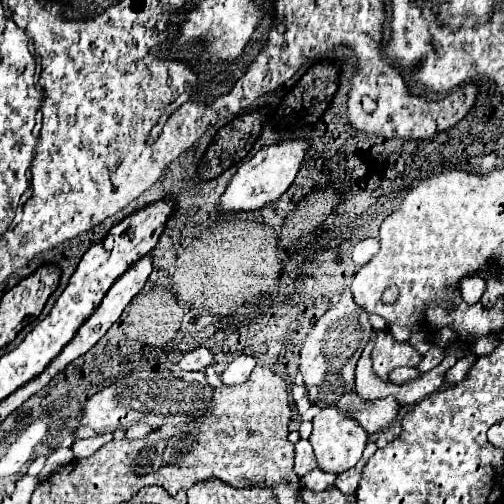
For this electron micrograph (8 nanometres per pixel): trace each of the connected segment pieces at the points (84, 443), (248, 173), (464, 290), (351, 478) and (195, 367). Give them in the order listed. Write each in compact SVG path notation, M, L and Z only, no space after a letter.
M104 433L104 435L96 435L92 439L80 439L72 445L72 453L74 457L90 457L96 449L100 449L102 445L106 445L112 439L112 433Z
M284 139L276 145L268 145L260 149L250 161L238 167L236 175L228 183L224 195L220 197L220 211L222 213L252 211L252 209L260 209L266 203L276 201L294 183L294 177L304 161L306 151L308 151L306 139Z
M470 275L460 283L460 295L468 305L474 305L480 301L482 293L484 293L484 281L478 275Z
M368 443L368 445L366 445L366 449L364 449L364 455L362 455L358 463L352 469L344 471L342 475L338 475L338 477L336 477L334 487L336 487L336 489L340 489L342 493L348 493L348 495L355 493L358 488L363 468L377 449L378 447L374 445L374 443Z
M194 349L178 363L178 367L184 371L204 371L208 365L212 365L212 353L208 349Z

